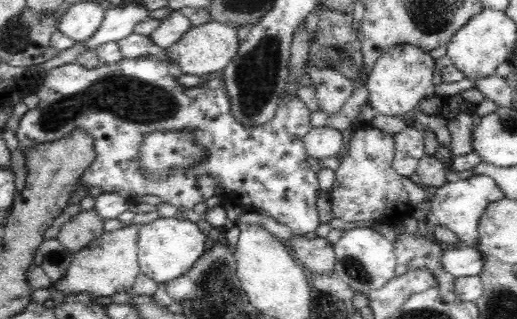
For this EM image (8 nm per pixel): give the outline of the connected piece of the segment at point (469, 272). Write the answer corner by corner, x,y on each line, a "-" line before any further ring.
451,246
442,252
440,265
455,279
478,276
484,268
484,253
476,247

